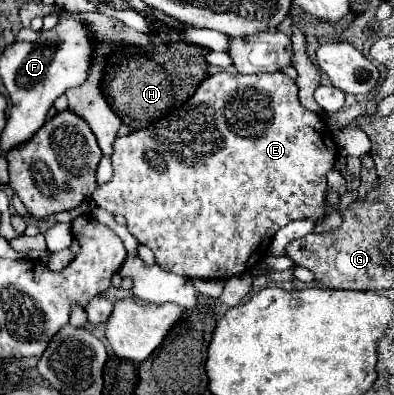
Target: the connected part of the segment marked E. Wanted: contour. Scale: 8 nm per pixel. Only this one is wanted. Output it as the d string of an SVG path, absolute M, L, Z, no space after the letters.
M216 72L216 74L208 74L198 84L196 92L184 104L172 108L164 118L158 118L148 128L142 128L142 130L136 130L128 136L116 138L114 154L112 154L112 168L114 168L112 180L104 186L98 186L92 192L92 200L96 202L96 206L100 206L112 214L122 214L128 222L130 234L138 242L150 246L156 256L156 262L164 262L164 266L168 266L168 270L172 270L174 274L180 274L186 278L204 278L204 280L232 278L236 274L248 272L252 266L262 262L262 258L268 252L270 240L282 226L286 226L292 220L310 220L310 218L320 218L320 214L324 214L326 174L332 170L336 154L338 154L338 146L334 142L330 128L318 114L300 106L298 90L296 90L296 84L292 78L288 78L282 72L254 74L254 76Z

